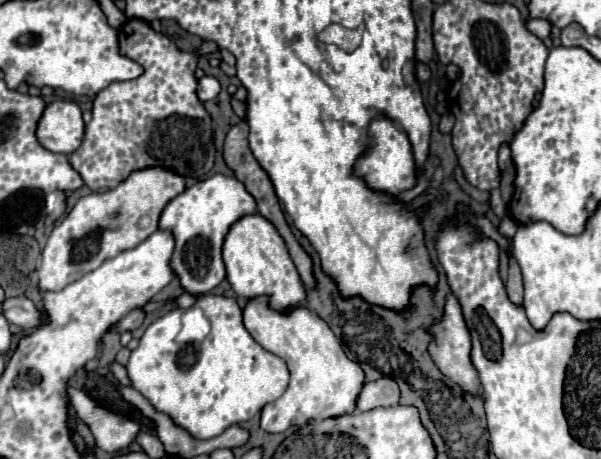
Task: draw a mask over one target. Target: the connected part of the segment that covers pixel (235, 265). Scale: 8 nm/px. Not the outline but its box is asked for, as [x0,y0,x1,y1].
[224,214,306,314]

